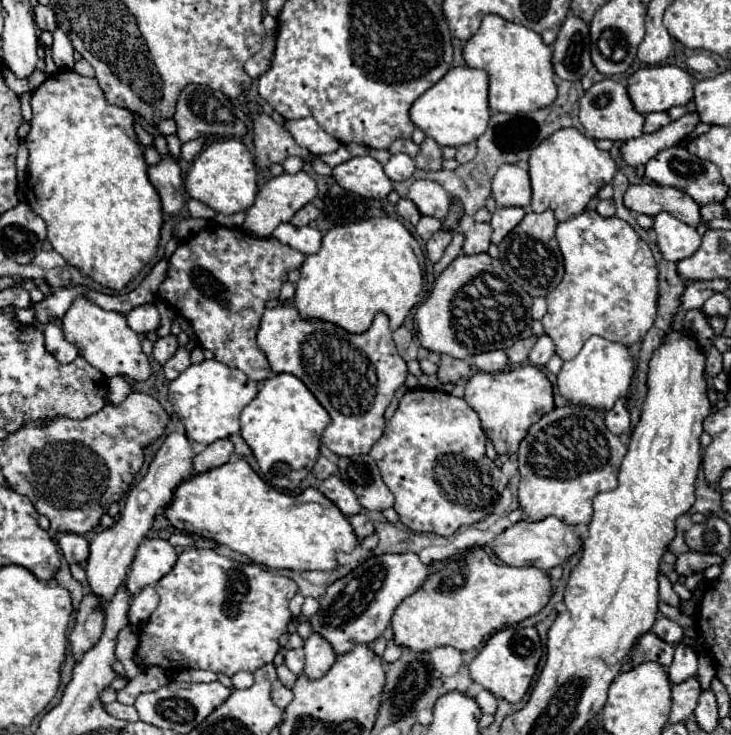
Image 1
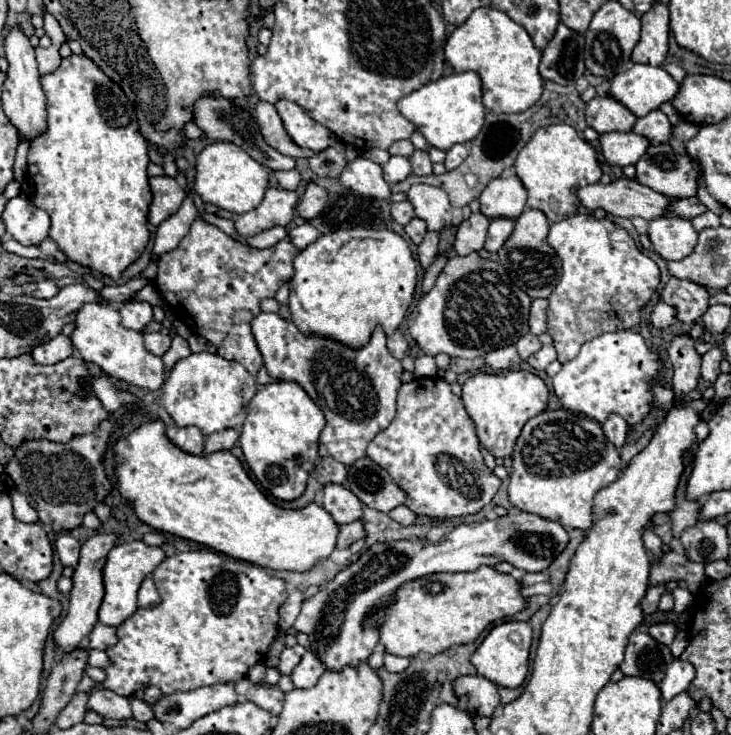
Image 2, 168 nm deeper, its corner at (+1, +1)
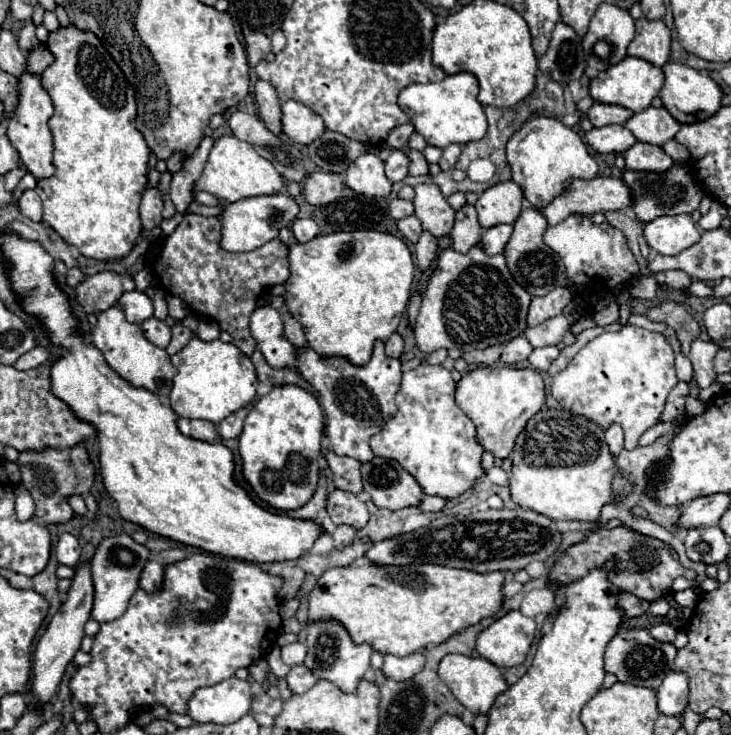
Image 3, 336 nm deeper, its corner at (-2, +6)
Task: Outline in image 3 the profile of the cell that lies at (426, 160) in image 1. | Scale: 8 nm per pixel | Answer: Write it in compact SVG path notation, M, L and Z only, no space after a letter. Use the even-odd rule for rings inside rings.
M408 151L406 155L410 159L410 175L426 175L428 173L428 163L420 151Z

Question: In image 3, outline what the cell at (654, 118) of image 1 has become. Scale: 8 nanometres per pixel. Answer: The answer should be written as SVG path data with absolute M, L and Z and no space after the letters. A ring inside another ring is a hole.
M648 107L640 113L634 113L624 127L642 143L650 143L650 145L664 145L666 141L674 139L674 135L678 133L680 123L672 119L672 115L660 107Z

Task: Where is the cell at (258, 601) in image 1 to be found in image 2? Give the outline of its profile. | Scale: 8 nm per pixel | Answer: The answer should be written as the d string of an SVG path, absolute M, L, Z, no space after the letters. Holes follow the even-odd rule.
M189 550L165 558L151 578L159 588L161 604L149 610L139 608L131 620L125 620L117 628L119 642L107 650L113 664L105 668L107 680L101 688L129 696L137 688L155 684L163 694L171 694L175 690L193 690L219 682L239 682L257 662L263 662L279 630L279 608L287 600L281 578L267 574L261 566L213 550Z

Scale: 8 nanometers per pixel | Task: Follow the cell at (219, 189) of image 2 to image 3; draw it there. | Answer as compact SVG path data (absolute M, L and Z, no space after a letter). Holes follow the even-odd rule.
M224 135L216 139L210 151L210 157L204 165L204 173L194 183L192 197L196 197L200 191L208 191L232 203L234 199L244 199L244 197L254 197L254 195L274 195L274 193L280 193L284 187L286 187L284 177L274 169L274 165L268 159L260 157L250 143L240 141L234 135Z

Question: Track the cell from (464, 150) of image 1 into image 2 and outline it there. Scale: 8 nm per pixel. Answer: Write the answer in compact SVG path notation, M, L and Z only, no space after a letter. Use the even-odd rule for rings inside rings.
M455 144L451 150L447 150L447 158L445 158L445 168L447 170L455 170L465 158L467 158L467 146L465 144Z

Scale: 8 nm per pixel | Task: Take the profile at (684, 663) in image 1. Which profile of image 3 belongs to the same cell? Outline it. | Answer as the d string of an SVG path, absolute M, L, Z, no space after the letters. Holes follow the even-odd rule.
M670 671L662 685L656 689L658 711L668 717L682 715L688 705L688 679L678 671Z

